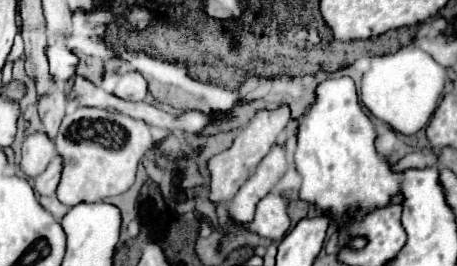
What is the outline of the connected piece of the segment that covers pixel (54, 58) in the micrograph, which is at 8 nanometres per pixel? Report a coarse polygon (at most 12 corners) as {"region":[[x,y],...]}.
{"region":[[60,41],[48,49],[50,73],[58,83],[74,77],[78,57]]}

